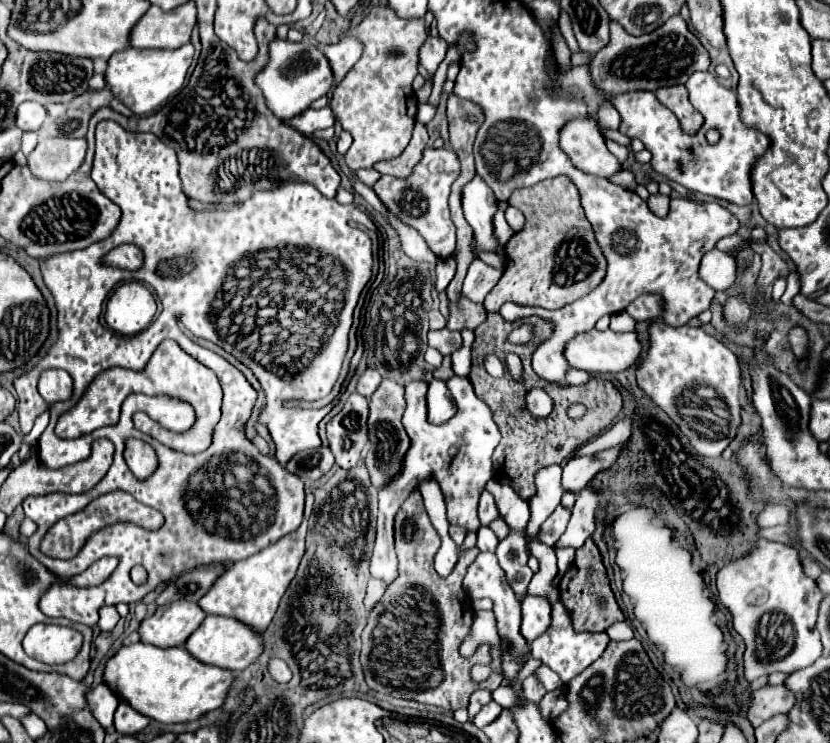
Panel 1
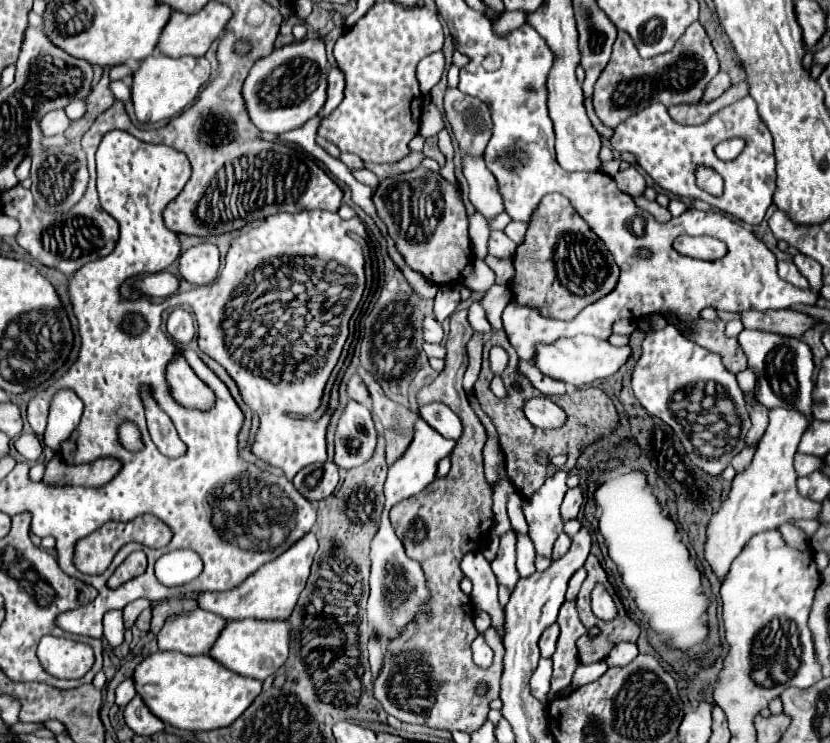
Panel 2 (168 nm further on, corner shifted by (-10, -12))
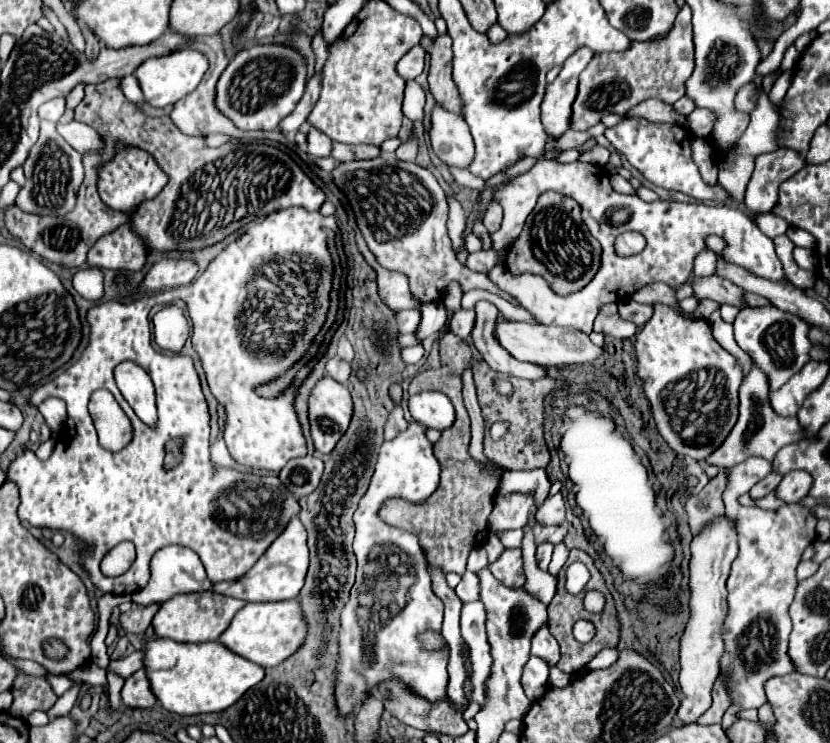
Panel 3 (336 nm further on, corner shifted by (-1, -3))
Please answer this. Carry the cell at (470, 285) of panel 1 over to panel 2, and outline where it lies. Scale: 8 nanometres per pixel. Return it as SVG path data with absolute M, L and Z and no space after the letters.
M473 302L473 304L471 304L467 320L469 320L469 324L471 324L471 328L473 328L475 332L489 336L489 332L491 332L491 326L487 324L487 318L485 318L485 310L481 308L481 304L479 304L479 302Z

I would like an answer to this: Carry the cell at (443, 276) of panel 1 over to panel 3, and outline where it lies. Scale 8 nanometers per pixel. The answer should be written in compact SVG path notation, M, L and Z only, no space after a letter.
M442 301L428 303L420 311L422 311L422 321L420 321L420 327L416 331L420 339L426 339L428 335L438 333L446 325L446 307Z

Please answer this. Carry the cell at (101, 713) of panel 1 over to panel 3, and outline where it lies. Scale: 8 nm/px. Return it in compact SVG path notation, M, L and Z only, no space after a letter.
M134 651L132 655L128 655L128 657L124 657L124 659L110 661L108 671L116 673L116 675L122 677L122 679L128 679L128 675L136 673L140 667L142 667L142 651Z

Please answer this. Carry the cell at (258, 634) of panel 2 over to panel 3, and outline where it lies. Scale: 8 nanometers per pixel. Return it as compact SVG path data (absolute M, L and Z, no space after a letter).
M296 599L278 601L278 603L246 603L236 619L228 625L228 631L218 639L232 653L258 663L260 667L276 667L284 659L288 659L306 637L306 621L302 617L300 605Z

